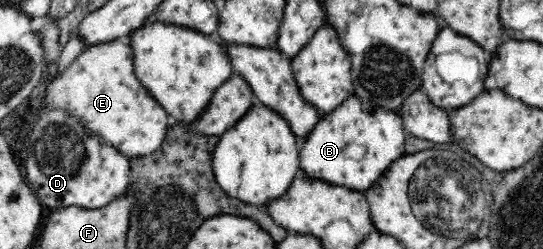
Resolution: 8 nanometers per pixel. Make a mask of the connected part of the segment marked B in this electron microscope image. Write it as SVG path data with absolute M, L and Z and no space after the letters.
M355 94L345 98L341 106L334 108L330 113L323 114L315 127L309 138L299 145L300 169L312 180L321 180L335 186L344 186L349 190L364 192L381 178L395 160L405 154L404 144L408 134L402 127L401 115L383 106L373 106L372 102L367 102Z

